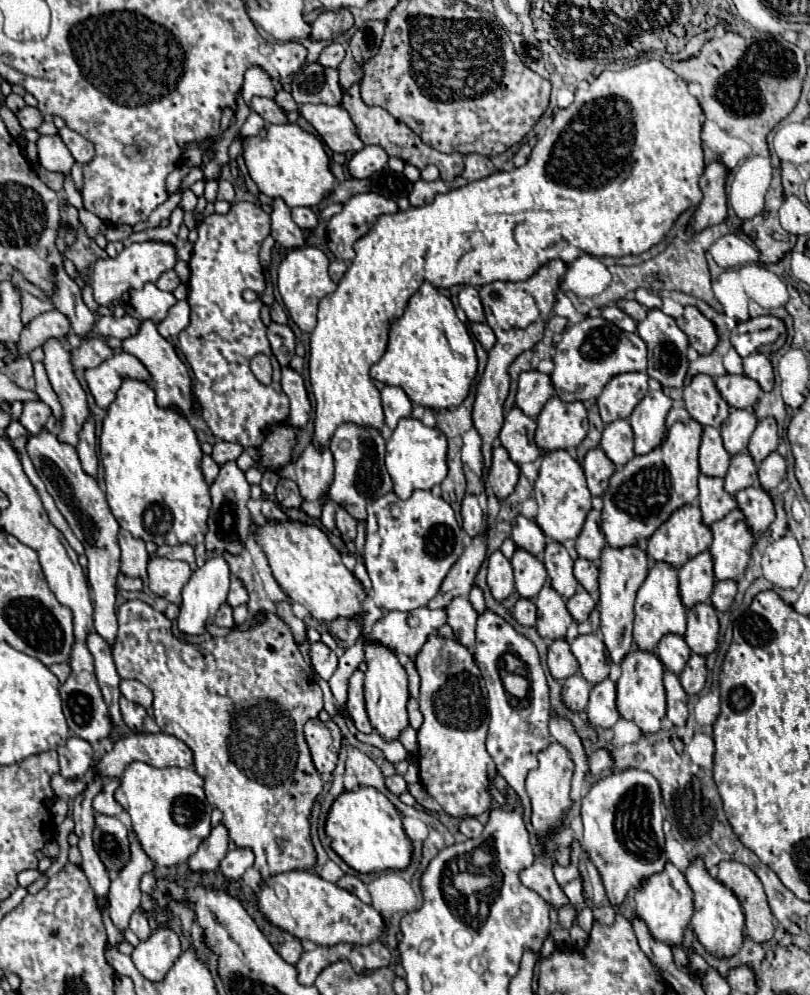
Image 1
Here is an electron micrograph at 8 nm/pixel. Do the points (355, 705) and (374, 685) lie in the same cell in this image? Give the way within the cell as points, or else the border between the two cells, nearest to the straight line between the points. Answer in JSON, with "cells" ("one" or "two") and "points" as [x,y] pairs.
{"cells":"two","points":[[365,673],[364,701],[366,704],[366,711],[371,726],[374,728],[374,731]]}

